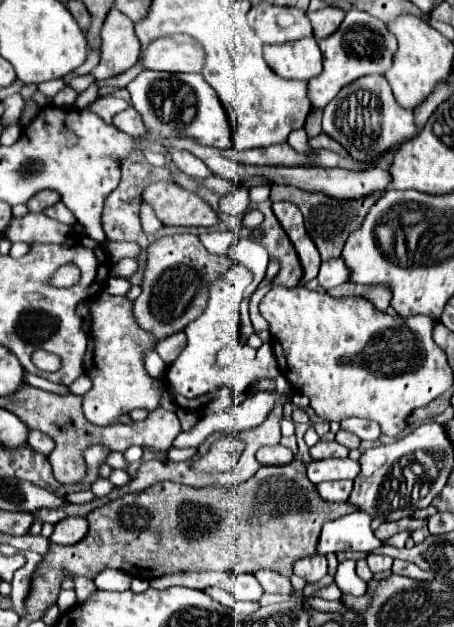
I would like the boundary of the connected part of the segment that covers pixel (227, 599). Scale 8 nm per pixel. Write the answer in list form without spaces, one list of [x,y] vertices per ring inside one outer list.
[[[205,589],[205,593],[207,593],[211,599],[215,599],[217,603],[225,605],[225,607],[231,607],[231,609],[233,609],[233,605],[235,605],[235,597],[233,597],[231,593],[223,591],[223,589]]]

